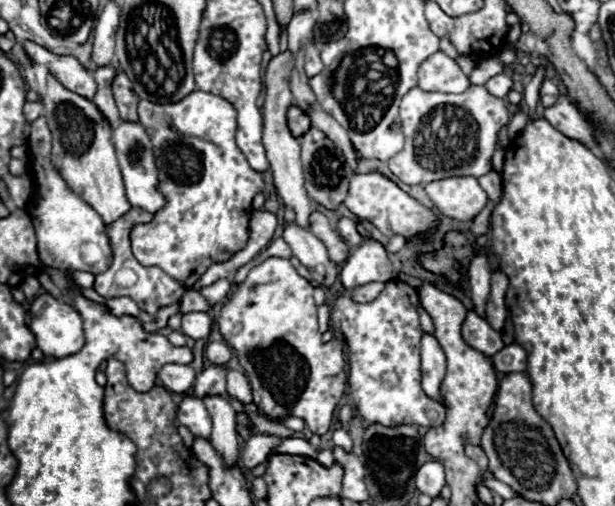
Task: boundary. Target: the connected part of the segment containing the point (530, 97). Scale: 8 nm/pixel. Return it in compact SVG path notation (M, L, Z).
M539 66L531 82L524 89L523 98L529 107L528 112L529 120L537 118L535 112L537 104L540 100L540 87L542 81L545 79L545 70L546 68L544 66Z

